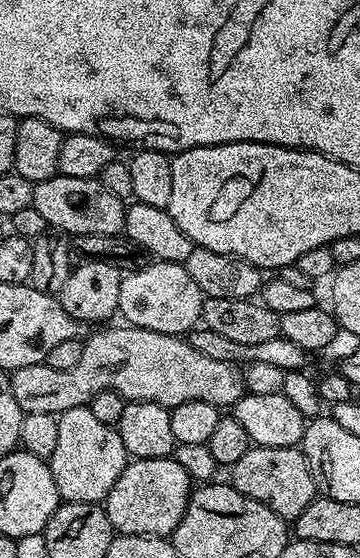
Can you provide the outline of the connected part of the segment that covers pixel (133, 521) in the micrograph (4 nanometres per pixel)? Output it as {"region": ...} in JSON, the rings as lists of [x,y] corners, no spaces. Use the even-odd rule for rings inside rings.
{"region":[[[172,456],[162,458],[133,459],[122,470],[118,482],[102,506],[110,518],[113,533],[121,536],[163,536],[171,537],[182,514],[186,514],[188,499],[194,491],[194,481],[178,466]]]}

